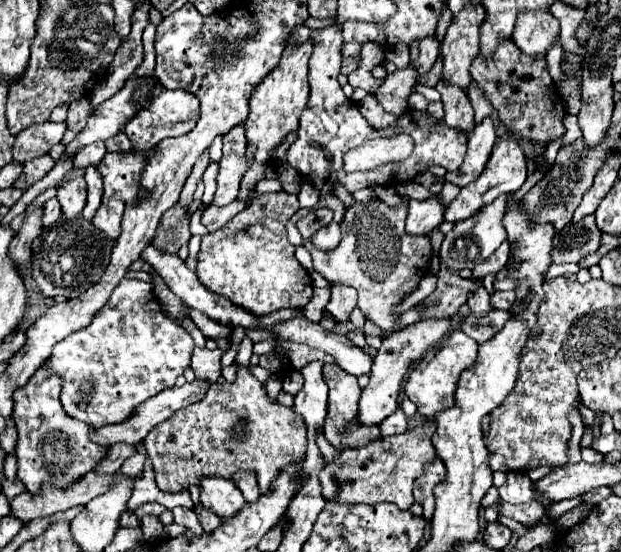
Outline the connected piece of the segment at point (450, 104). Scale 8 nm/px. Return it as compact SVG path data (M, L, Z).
M439 81L435 89L441 93L441 101L445 105L445 117L443 117L443 121L449 127L453 127L453 129L469 135L471 129L475 127L475 123L473 123L473 107L467 101L467 95L459 87L445 85L443 81Z

